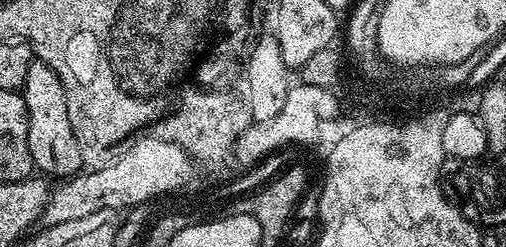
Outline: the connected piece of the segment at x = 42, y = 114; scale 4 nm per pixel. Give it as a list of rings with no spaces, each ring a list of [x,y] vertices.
[[[35,58],[28,66],[28,78],[21,91],[28,110],[28,150],[32,150],[35,169],[47,177],[69,178],[83,171],[84,153],[80,142],[76,142],[76,134],[72,130],[72,122],[68,122],[68,102],[64,94],[64,86],[43,60]]]

